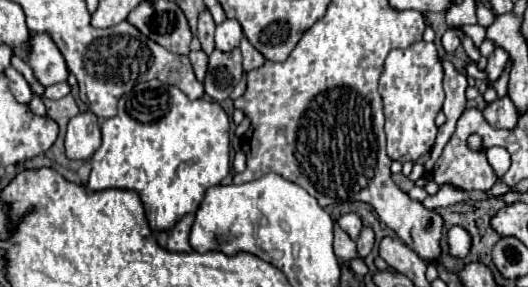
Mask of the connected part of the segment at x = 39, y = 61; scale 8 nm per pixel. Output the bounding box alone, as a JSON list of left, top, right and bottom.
[27,35,67,85]

